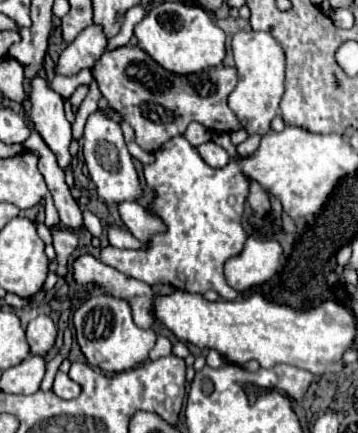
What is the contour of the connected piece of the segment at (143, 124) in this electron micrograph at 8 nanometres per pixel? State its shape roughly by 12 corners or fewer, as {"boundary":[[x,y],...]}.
{"boundary":[[140,46],[90,68],[108,108],[156,152],[190,122],[236,132],[236,68],[176,76]]}

